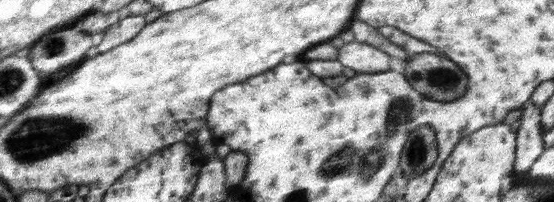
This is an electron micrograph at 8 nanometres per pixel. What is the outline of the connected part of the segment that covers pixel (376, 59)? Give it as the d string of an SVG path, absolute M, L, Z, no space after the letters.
M350 42L340 48L342 66L356 72L384 72L390 68L390 54L362 42Z

